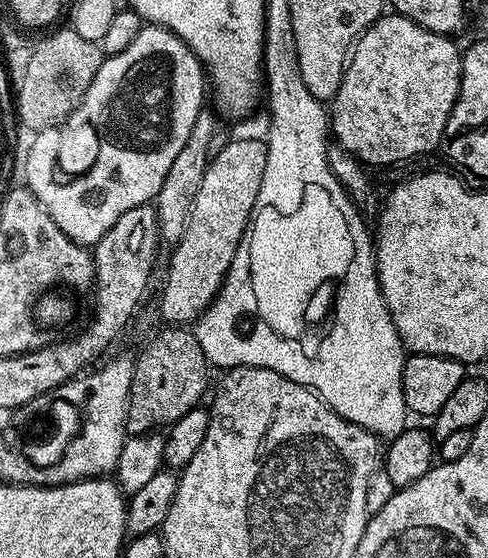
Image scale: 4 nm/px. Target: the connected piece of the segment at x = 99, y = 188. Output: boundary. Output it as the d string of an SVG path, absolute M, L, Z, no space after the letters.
M145 24L138 32L137 38L130 43L130 48L126 48L126 52L109 54L105 57L98 68L98 76L94 76L86 96L76 105L76 110L70 117L58 126L39 131L33 137L36 139L33 140L32 147L28 150L28 159L24 162L24 174L28 177L27 189L31 190L32 195L44 205L50 220L54 220L54 224L58 224L58 228L62 228L62 232L66 232L70 240L85 248L95 247L96 243L102 240L102 236L106 236L106 232L110 232L110 228L118 224L118 216L126 216L130 208L147 206L155 199L157 192L162 188L162 180L166 180L166 172L170 172L170 164L174 164L179 150L185 146L187 138L190 137L190 128L194 128L194 120L198 120L198 112L205 109L205 106L206 75L194 52L178 35L164 26Z

